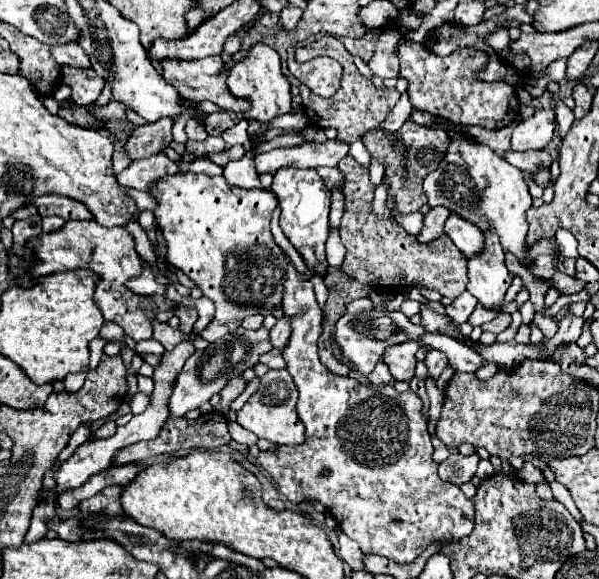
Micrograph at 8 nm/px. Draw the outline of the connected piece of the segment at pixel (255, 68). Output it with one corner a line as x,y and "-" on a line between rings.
254,43
246,51
246,57
242,61
238,61
230,69
228,87
230,87
230,91
234,95
244,97
244,99
250,99
250,105
252,107
250,107
250,111
244,113
244,119
256,119
260,123
266,123
266,121
274,119
276,115
282,115
282,113
292,111
292,107
290,107
290,101
292,101
290,83
286,79
286,75
282,73
280,55
272,47
268,47
264,43

